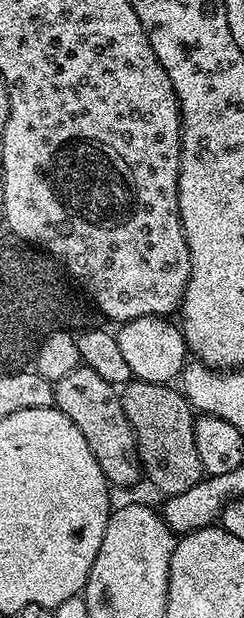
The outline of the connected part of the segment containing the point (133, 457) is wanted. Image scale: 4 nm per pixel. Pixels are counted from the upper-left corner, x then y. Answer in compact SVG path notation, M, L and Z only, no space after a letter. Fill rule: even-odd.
M81 366L70 370L70 374L66 374L66 378L55 381L54 387L56 389L54 406L59 412L66 414L66 418L70 418L70 422L74 422L74 426L78 426L78 430L82 430L82 438L86 438L86 446L90 446L90 454L94 454L109 485L116 487L117 484L120 488L128 488L131 484L142 480L140 455L136 449L136 435L130 426L130 418L126 418L126 410L120 401L117 385L106 382L99 374L94 374L94 370Z

